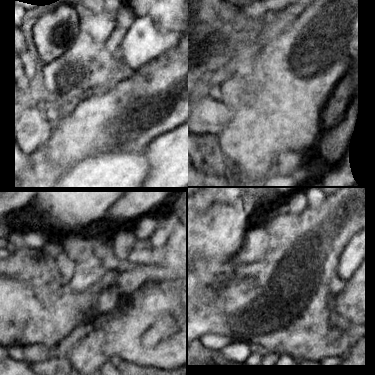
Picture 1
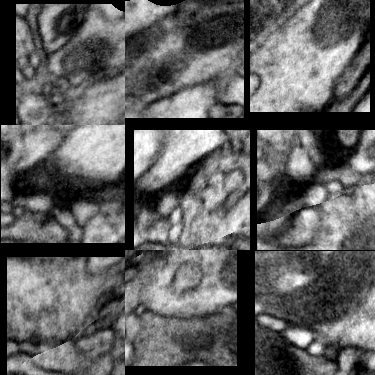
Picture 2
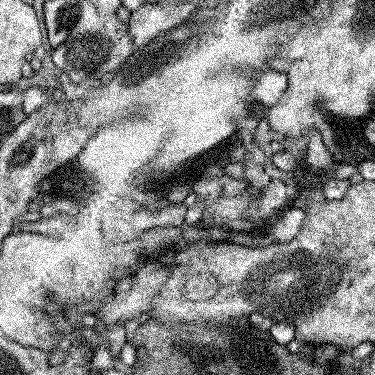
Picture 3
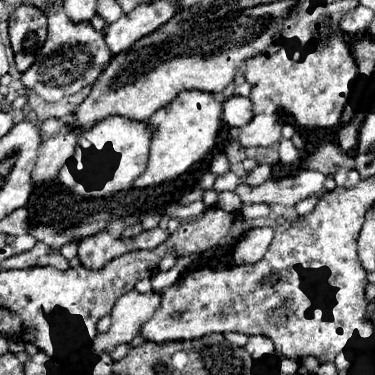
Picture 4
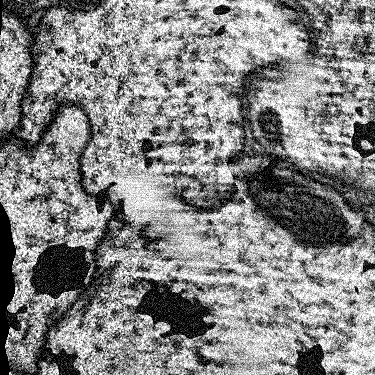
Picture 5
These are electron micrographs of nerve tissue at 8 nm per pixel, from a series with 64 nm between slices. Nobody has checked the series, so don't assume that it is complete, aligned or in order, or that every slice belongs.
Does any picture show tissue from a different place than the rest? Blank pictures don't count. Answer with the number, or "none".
5

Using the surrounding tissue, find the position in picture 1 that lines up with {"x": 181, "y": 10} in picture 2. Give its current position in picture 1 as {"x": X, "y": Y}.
{"x": 186, "y": 36}

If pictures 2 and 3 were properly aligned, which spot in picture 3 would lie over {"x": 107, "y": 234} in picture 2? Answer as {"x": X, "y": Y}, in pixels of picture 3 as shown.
{"x": 125, "y": 228}

